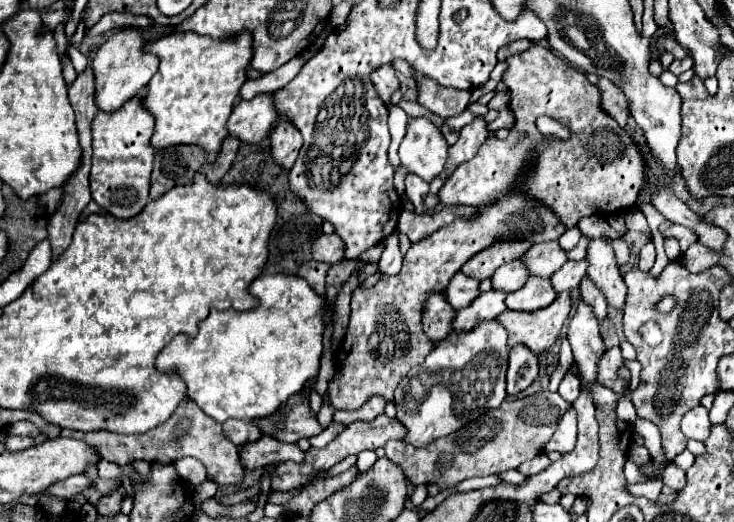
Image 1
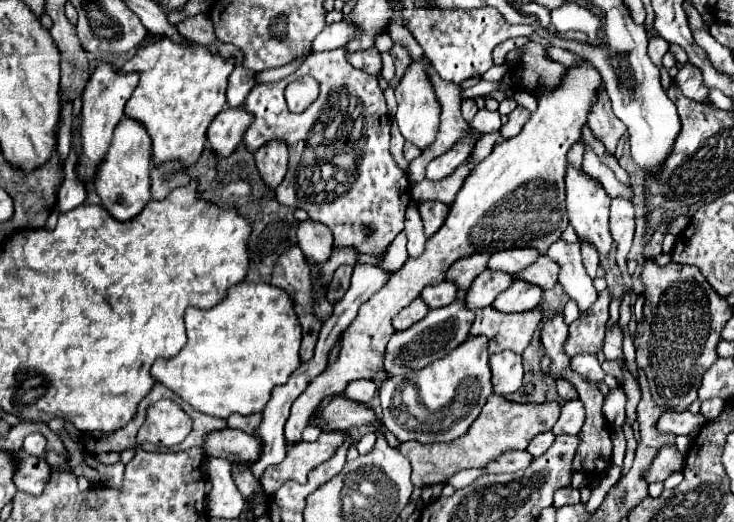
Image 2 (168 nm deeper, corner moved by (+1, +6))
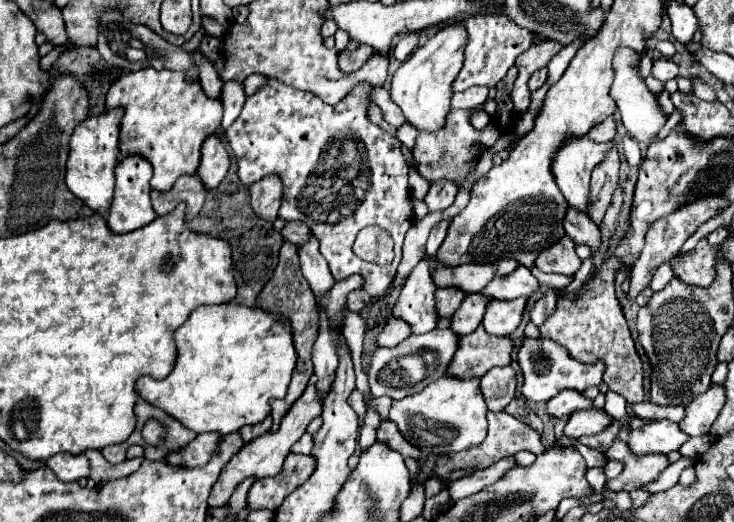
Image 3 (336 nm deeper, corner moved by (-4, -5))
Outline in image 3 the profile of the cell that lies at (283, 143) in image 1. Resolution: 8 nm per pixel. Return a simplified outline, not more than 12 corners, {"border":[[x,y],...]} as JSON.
{"border":[[278,176],[250,186],[254,212],[274,222],[284,186]]}

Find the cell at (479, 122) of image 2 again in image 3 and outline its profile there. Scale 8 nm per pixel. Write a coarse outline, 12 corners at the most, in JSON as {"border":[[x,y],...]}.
{"border":[[450,110],[440,132],[418,132],[414,160],[428,182],[458,184],[472,144],[494,146],[494,124],[474,130],[474,110]]}

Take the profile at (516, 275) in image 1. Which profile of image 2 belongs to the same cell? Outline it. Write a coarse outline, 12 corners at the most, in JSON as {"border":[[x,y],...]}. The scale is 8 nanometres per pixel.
{"border":[[485,269],[465,295],[471,311],[489,307],[511,285],[507,273]]}

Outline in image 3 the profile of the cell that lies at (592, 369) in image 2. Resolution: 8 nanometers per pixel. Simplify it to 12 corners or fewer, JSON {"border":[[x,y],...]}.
{"border":[[550,340],[518,350],[522,396],[548,402],[564,388],[600,386],[602,360],[582,364]]}

